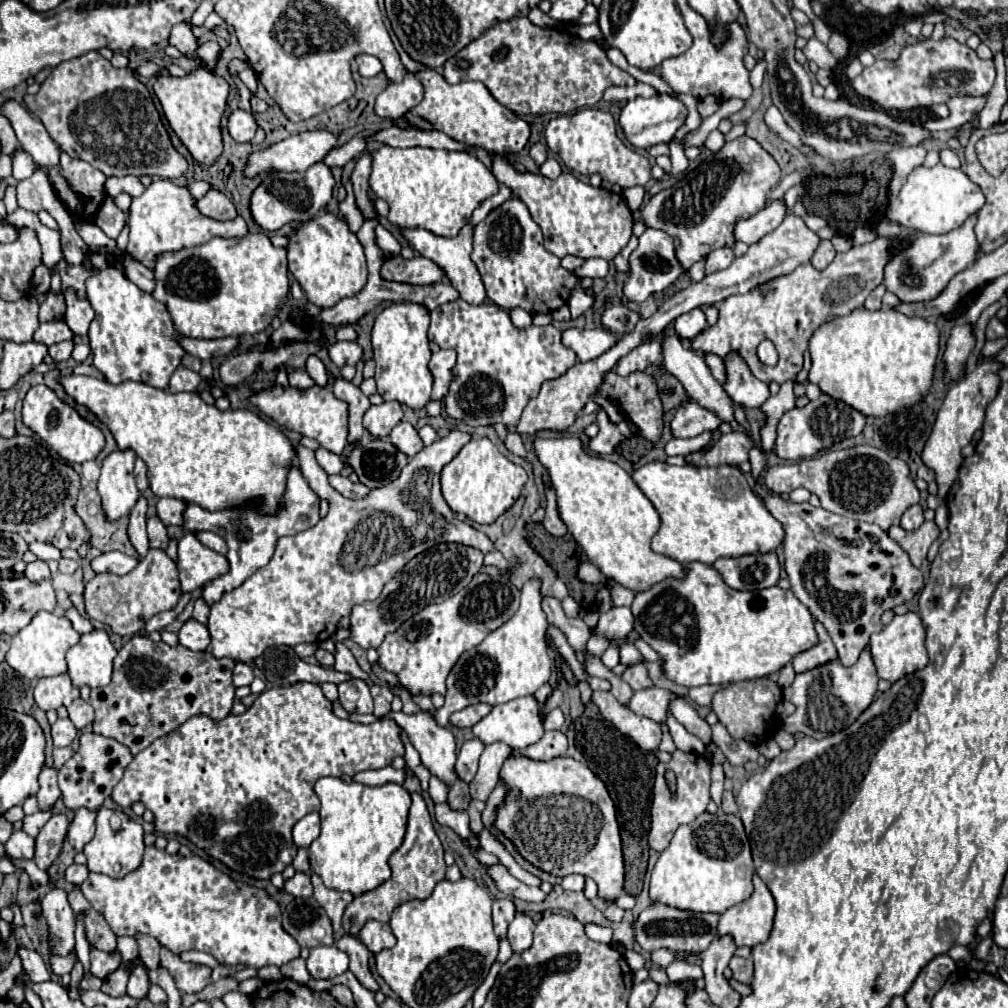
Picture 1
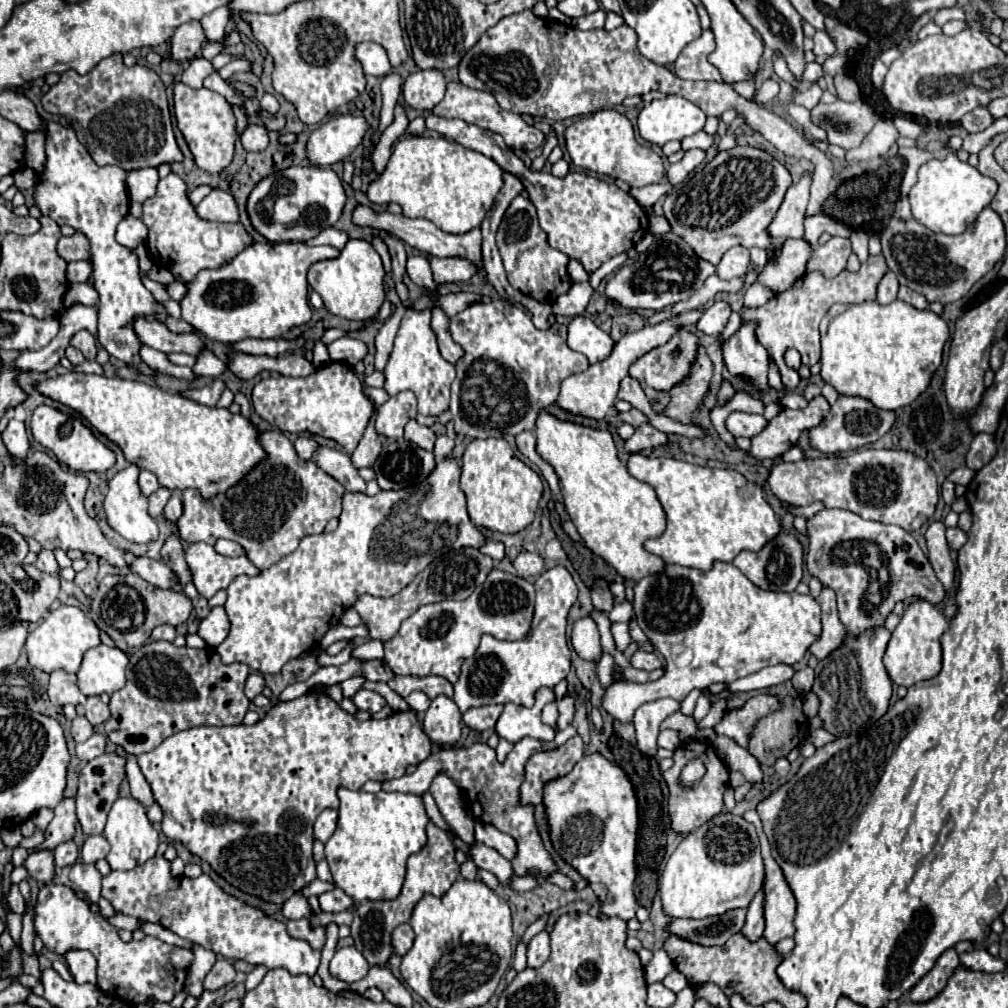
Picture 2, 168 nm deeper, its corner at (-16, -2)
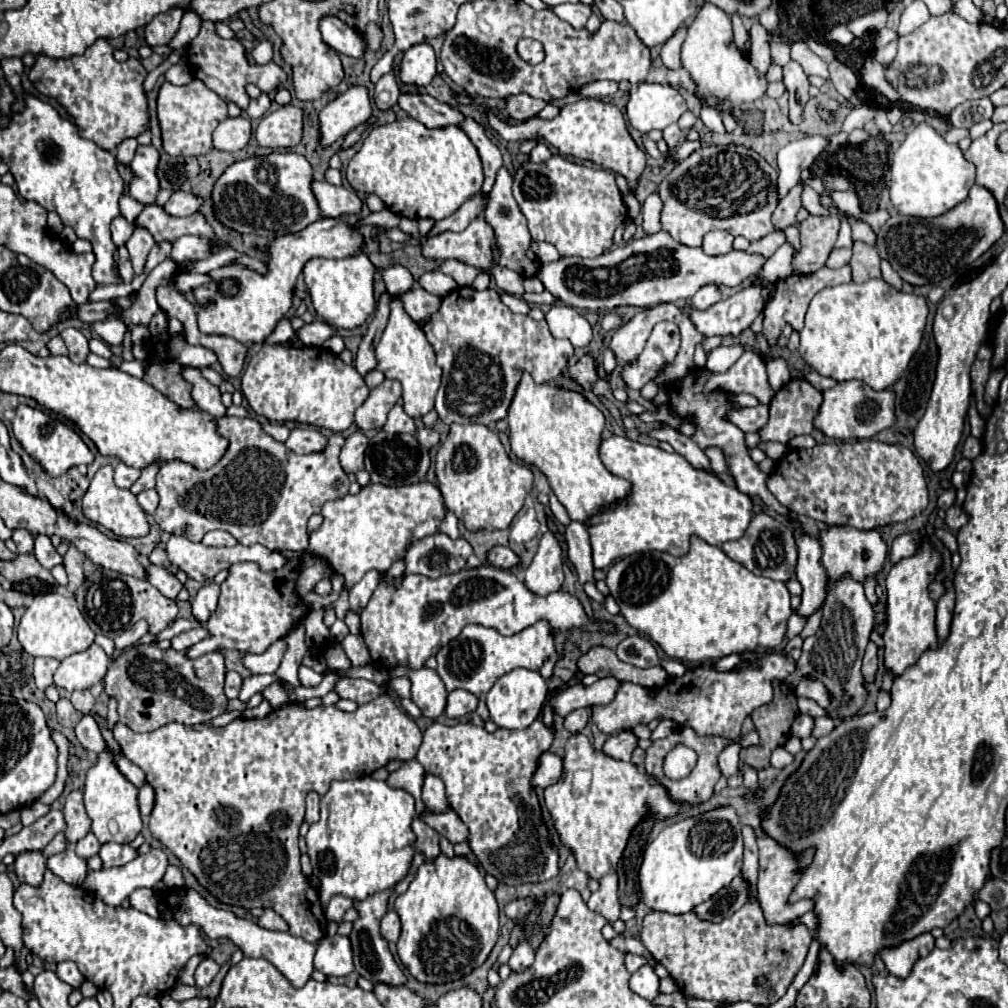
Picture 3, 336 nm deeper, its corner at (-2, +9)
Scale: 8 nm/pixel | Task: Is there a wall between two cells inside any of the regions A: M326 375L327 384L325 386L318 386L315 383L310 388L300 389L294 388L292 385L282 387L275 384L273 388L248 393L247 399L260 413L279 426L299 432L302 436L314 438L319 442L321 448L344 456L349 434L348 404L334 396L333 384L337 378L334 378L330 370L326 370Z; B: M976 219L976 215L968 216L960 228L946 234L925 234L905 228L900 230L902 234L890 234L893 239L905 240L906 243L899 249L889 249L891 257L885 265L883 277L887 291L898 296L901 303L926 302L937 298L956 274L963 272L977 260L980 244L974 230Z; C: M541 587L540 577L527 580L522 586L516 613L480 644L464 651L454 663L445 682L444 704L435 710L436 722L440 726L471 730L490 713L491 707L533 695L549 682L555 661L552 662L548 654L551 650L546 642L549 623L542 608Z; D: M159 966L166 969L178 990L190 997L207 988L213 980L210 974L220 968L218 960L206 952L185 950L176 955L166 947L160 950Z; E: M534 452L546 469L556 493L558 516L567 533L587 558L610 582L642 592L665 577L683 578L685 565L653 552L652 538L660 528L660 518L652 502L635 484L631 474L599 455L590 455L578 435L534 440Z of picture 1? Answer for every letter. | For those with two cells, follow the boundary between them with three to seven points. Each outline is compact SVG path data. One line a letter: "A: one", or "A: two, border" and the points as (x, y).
A: one
B: one
C: two, border (491, 706), (483, 702), (467, 705), (455, 711), (448, 718), (449, 725)
D: two, border (179, 955), (184, 961), (208, 965), (214, 971)
E: one

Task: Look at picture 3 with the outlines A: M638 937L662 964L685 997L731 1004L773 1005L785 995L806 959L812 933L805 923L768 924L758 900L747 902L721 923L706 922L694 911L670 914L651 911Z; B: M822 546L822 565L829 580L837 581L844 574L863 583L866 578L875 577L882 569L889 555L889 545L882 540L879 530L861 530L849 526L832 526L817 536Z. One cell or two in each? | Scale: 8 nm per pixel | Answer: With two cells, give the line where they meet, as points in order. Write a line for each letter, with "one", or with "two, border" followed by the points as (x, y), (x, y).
A: one
B: one

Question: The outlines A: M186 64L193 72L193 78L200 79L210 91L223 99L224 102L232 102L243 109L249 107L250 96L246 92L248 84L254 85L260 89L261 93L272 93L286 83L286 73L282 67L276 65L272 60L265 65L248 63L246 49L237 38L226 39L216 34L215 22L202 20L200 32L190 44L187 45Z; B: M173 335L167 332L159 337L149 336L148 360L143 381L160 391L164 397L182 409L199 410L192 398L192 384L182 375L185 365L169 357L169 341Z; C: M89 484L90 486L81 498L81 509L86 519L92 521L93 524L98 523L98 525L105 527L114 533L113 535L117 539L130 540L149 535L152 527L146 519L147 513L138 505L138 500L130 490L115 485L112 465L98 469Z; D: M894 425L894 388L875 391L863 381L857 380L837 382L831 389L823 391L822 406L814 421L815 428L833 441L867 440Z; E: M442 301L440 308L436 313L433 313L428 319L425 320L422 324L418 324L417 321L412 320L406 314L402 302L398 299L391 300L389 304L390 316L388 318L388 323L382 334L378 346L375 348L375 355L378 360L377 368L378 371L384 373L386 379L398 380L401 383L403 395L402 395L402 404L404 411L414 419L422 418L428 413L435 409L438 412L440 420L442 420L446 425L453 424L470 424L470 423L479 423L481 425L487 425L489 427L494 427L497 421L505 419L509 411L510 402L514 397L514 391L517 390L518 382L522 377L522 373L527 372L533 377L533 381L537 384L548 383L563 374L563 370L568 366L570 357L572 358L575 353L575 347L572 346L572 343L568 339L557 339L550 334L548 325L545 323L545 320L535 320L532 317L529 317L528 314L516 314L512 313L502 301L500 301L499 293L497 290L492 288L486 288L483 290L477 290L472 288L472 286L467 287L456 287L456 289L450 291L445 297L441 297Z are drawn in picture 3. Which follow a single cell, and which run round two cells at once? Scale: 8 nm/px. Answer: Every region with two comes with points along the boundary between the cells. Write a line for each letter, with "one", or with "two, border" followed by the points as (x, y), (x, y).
A: one
B: one
C: one
D: one
E: two, border (419, 324), (427, 342), (433, 348), (435, 362), (442, 372), (434, 397), (435, 408)

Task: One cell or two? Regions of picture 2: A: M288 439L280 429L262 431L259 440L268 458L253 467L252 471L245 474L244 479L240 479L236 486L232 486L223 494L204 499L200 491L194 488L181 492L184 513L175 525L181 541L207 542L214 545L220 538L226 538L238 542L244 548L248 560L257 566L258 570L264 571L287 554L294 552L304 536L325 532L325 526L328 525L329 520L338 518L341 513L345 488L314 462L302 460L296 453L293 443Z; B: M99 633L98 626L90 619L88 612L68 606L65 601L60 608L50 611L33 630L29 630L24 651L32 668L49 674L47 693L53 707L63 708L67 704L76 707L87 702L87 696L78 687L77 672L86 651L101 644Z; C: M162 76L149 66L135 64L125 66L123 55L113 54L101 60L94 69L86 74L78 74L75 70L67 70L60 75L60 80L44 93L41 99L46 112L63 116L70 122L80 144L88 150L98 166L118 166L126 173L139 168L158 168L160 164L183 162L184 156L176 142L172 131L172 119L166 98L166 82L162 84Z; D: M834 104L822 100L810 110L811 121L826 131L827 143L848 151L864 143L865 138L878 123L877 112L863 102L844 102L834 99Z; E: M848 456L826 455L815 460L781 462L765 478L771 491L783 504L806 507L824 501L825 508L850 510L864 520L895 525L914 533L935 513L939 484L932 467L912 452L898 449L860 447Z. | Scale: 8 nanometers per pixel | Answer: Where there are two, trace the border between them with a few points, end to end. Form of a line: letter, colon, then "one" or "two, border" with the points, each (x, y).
A: one
B: two, border (76, 673), (56, 669), (49, 674)
C: one
D: one
E: one

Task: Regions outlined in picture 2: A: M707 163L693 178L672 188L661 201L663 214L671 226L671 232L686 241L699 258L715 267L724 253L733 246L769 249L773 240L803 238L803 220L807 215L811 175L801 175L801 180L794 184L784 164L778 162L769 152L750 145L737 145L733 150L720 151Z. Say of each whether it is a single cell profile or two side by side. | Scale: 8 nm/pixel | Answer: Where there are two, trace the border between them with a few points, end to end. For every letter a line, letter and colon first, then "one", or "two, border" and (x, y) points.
A: two, border (793, 183), (787, 188), (778, 209), (767, 225), (766, 233), (772, 241)

